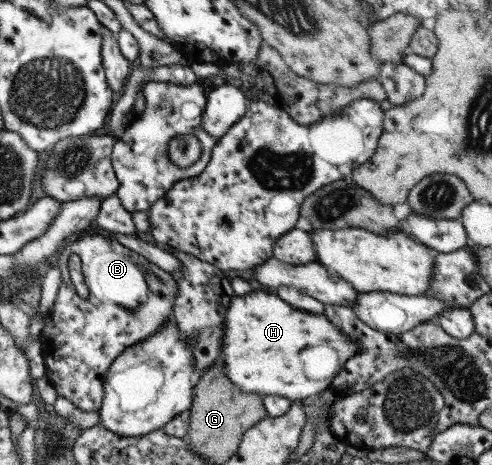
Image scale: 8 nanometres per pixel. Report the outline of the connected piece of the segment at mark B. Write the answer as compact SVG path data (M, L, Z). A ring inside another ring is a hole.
M85 235L65 245L57 257L57 267L61 283L40 335L44 377L54 386L56 397L65 397L81 411L98 411L103 379L111 361L127 347L157 333L167 319L174 319L175 277L117 240L99 235ZM71 253L80 258L83 280L89 290L87 299L77 296L69 280L67 258Z

